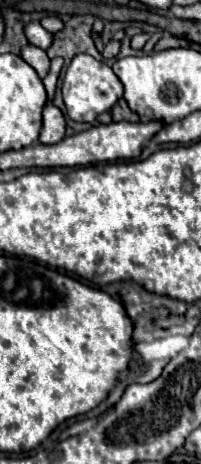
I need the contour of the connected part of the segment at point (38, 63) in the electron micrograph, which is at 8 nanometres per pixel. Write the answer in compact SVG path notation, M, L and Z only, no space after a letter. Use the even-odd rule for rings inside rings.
M26 46L26 48L22 48L22 58L38 72L40 78L44 78L48 74L48 56L42 48Z

